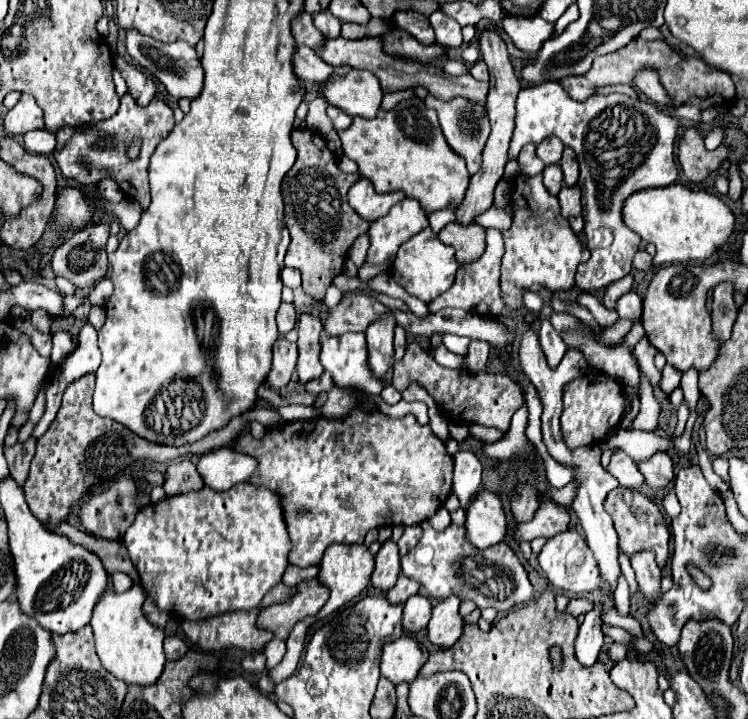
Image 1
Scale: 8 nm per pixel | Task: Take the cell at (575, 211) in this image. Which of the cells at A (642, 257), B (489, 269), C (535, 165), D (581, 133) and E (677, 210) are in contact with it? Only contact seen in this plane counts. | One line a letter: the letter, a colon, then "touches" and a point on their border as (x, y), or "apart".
A: apart
B: apart
C: apart
D: touches (582, 208)
E: apart

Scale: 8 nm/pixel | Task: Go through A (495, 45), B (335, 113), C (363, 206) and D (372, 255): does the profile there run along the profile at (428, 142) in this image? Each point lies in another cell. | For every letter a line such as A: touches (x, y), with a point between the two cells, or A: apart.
A: touches (465, 192)
B: touches (346, 127)
C: touches (382, 192)
D: touches (418, 202)

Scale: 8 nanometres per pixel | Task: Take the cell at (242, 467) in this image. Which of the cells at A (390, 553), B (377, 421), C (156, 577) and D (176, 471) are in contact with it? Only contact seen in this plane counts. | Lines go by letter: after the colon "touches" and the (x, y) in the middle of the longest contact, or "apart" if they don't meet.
A: apart
B: touches (248, 454)
C: touches (224, 489)
D: touches (199, 474)

